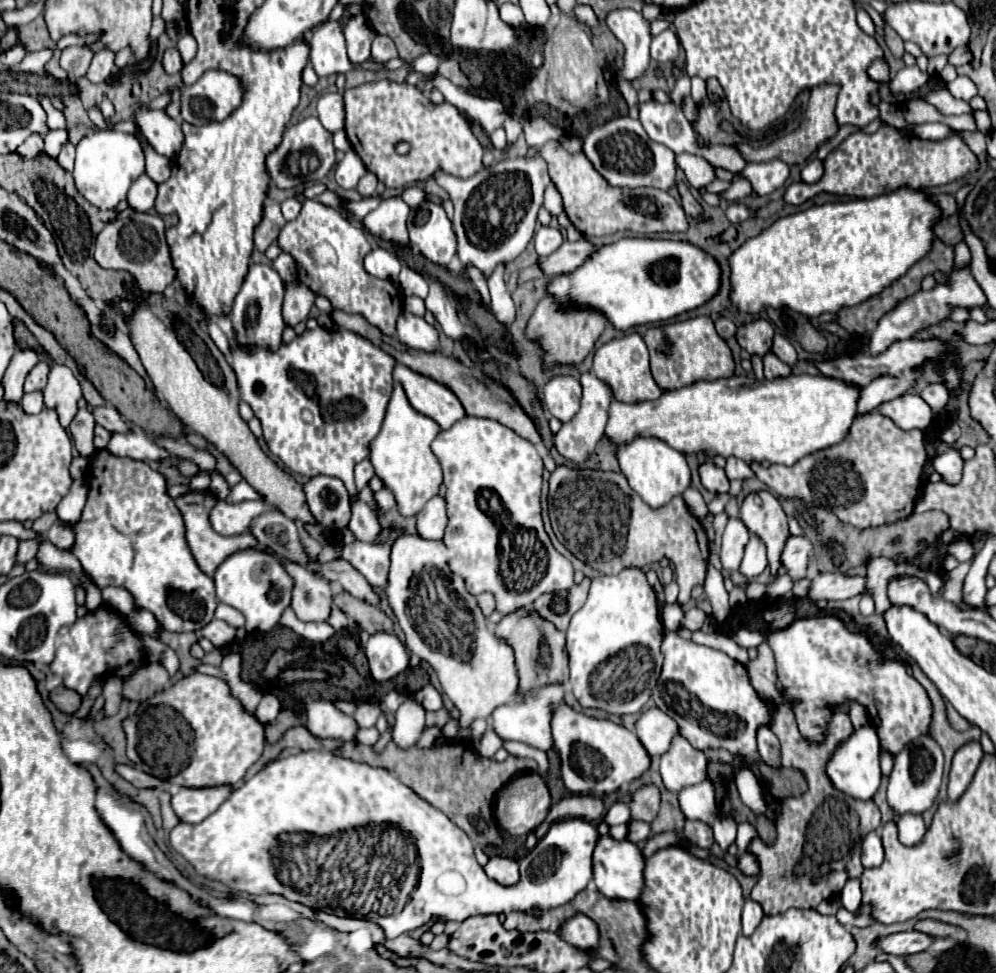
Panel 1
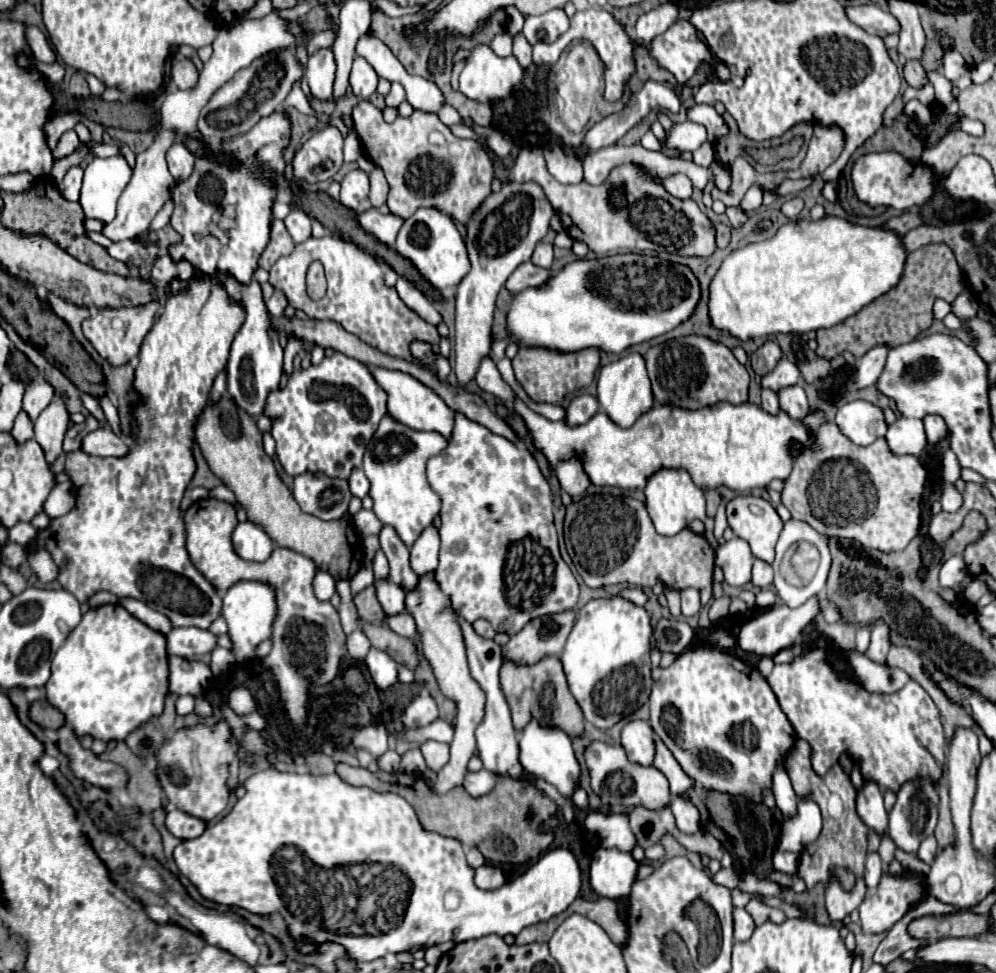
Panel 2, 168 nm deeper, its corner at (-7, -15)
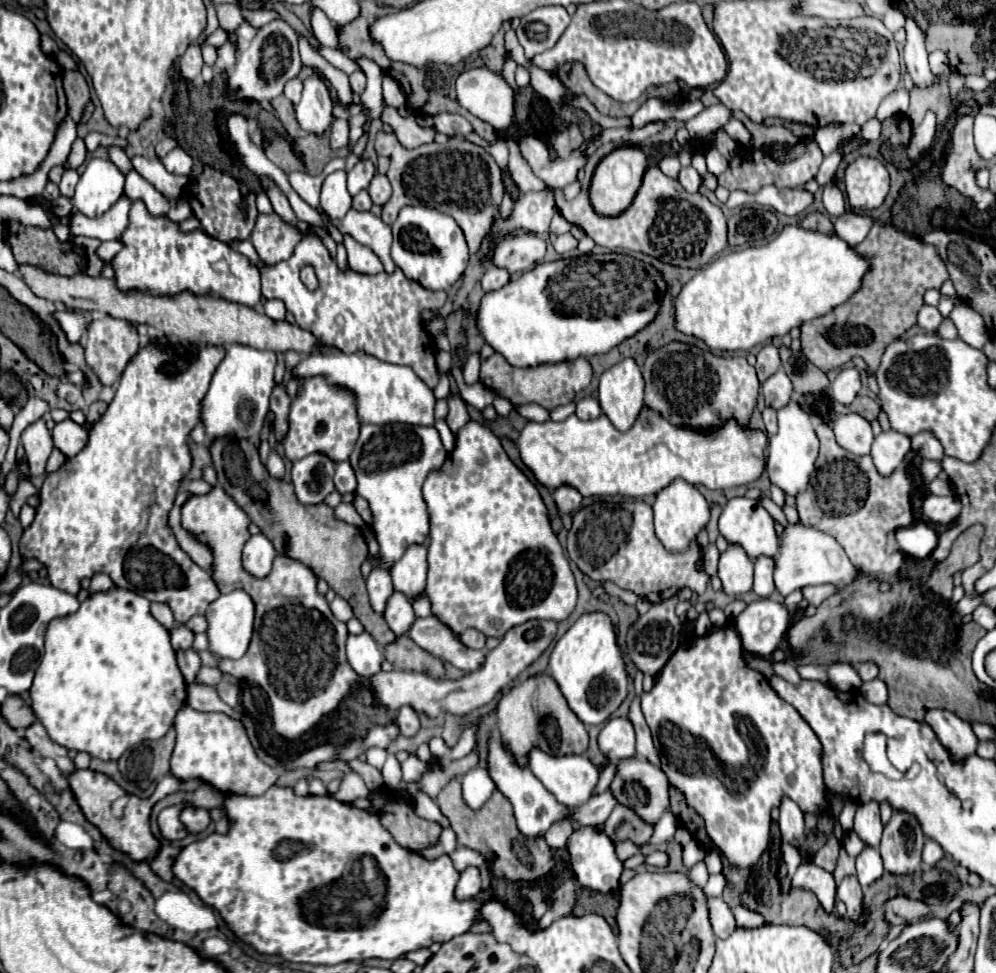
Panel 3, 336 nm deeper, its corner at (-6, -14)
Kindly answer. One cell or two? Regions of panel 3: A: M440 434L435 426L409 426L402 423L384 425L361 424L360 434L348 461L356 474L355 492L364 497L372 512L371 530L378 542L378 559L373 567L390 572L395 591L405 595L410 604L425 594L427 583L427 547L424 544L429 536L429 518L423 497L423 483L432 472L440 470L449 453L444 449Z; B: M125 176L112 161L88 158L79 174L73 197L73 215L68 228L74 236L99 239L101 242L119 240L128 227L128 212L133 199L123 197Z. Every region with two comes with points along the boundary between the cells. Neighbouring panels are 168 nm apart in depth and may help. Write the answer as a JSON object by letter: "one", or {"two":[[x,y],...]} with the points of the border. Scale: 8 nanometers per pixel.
{"A":{"two":[[422,545],[412,544],[389,568],[389,571]]},"B":{"two":[[122,196],[101,215],[91,217],[79,210],[74,210]]}}

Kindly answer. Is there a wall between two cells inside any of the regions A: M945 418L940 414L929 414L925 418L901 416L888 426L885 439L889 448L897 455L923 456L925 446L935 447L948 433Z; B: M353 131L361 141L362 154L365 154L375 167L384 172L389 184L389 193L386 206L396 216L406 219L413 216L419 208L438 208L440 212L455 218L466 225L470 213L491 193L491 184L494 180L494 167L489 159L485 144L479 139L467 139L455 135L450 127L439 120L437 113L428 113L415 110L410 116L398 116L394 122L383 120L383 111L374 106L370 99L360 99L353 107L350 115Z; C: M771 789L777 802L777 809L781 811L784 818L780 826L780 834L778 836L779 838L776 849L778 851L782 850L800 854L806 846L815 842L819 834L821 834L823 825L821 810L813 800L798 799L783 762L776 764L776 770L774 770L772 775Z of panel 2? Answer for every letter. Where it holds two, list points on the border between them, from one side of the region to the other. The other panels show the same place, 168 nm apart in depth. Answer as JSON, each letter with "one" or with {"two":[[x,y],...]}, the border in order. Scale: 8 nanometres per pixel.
{"A":{"two":[[922,418],[926,440],[930,444]]},"B":"one","C":{"two":[[798,799],[796,811],[784,819]]}}

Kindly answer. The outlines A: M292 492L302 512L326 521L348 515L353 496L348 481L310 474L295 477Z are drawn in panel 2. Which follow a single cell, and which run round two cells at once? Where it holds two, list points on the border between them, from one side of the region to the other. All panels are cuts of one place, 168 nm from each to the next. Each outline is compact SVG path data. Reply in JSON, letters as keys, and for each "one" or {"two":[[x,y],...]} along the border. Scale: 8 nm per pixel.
{"A":"one"}

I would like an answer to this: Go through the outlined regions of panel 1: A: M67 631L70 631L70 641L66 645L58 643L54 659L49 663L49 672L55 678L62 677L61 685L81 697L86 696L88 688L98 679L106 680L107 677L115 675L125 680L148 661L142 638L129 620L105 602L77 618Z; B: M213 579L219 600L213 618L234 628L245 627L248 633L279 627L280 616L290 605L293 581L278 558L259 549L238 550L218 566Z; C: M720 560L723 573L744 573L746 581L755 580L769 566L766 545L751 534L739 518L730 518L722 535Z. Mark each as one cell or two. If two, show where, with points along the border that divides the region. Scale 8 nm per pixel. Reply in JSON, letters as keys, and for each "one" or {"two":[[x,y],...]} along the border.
{"A":"one","B":{"two":[[219,602],[233,606],[244,617],[245,626]]},"C":{"two":[[751,534],[744,547],[738,572]]}}

